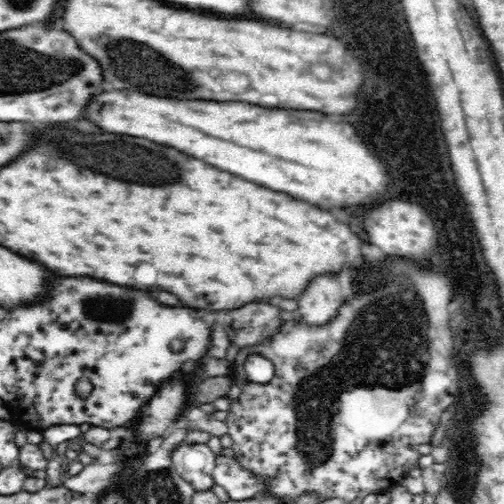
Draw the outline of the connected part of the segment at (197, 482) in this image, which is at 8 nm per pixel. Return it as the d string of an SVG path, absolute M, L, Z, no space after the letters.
M206 443L179 445L171 456L178 475L196 491L210 490L214 485L216 458Z

